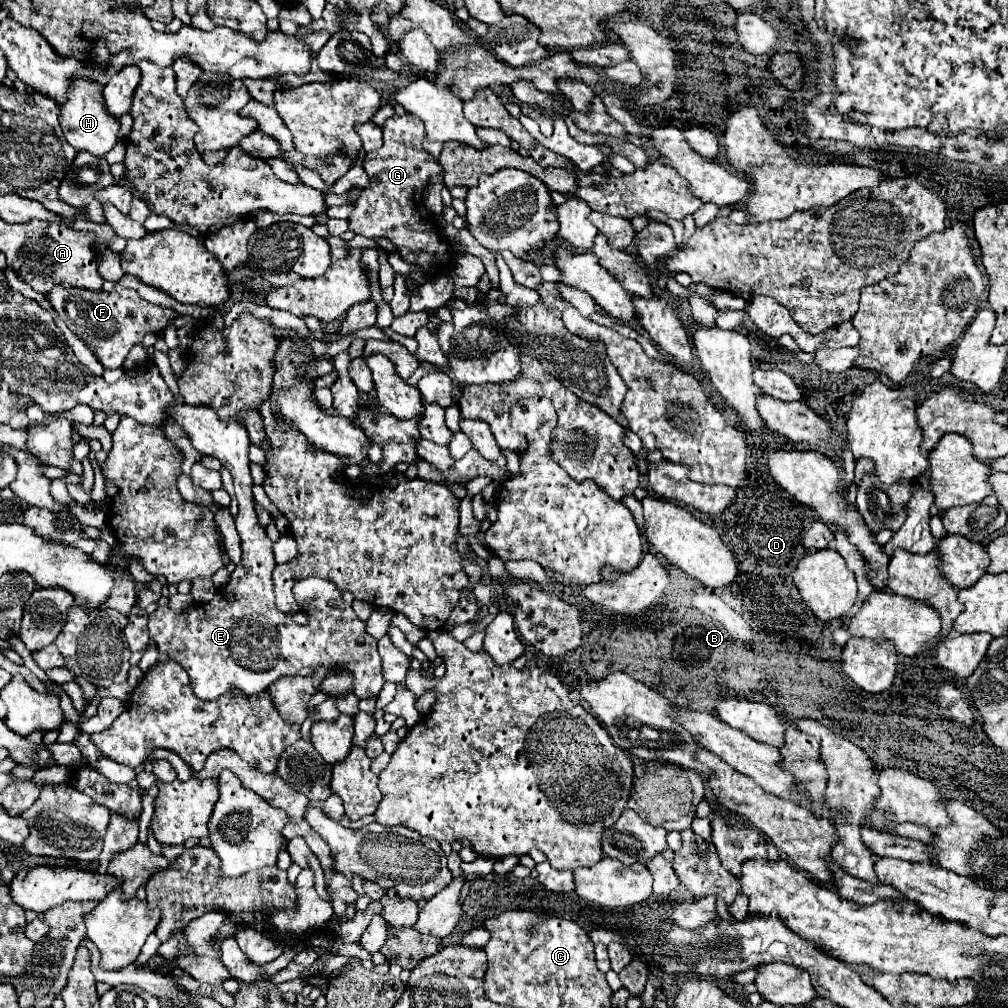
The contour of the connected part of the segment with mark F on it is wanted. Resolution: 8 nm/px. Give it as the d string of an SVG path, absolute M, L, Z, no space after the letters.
M116 283L114 291L90 291L58 285L48 293L48 301L52 303L60 319L68 325L68 329L74 331L90 351L94 351L94 355L106 369L122 367L132 345L140 343L146 333L164 329L172 317L178 317L178 313L174 313L172 309L152 305L134 289L126 289L120 283Z

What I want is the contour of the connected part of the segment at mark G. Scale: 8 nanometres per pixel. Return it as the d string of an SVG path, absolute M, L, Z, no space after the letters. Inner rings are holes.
M406 113L402 117L394 115L382 131L384 145L368 152L363 161L366 173L376 177L376 181L372 181L356 201L356 209L350 215L350 227L354 233L370 239L388 237L398 247L400 257L408 263L416 263L424 273L434 273L434 267L438 267L438 271L446 271L452 267L452 247L448 239L442 237L440 229L432 229L432 225L438 223L422 203L424 185L430 177L442 173L440 165L422 147L426 137L424 125L418 117Z

